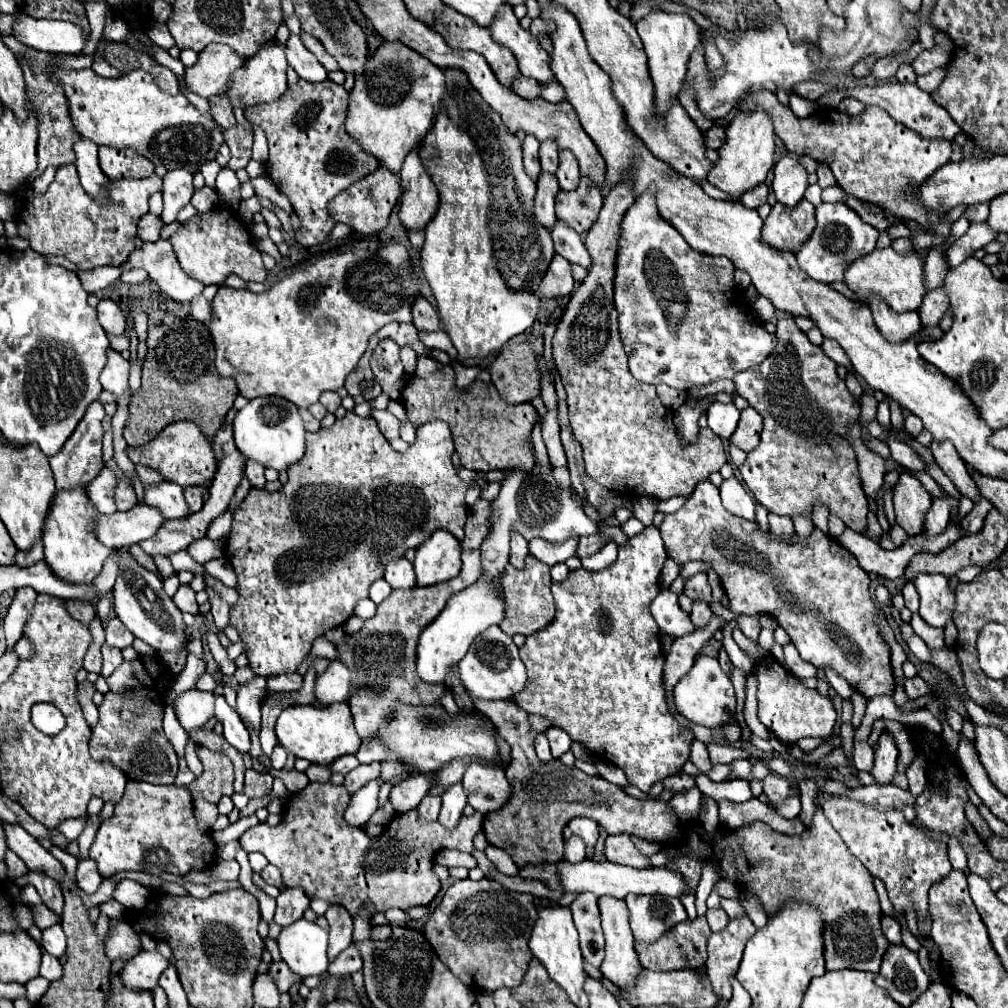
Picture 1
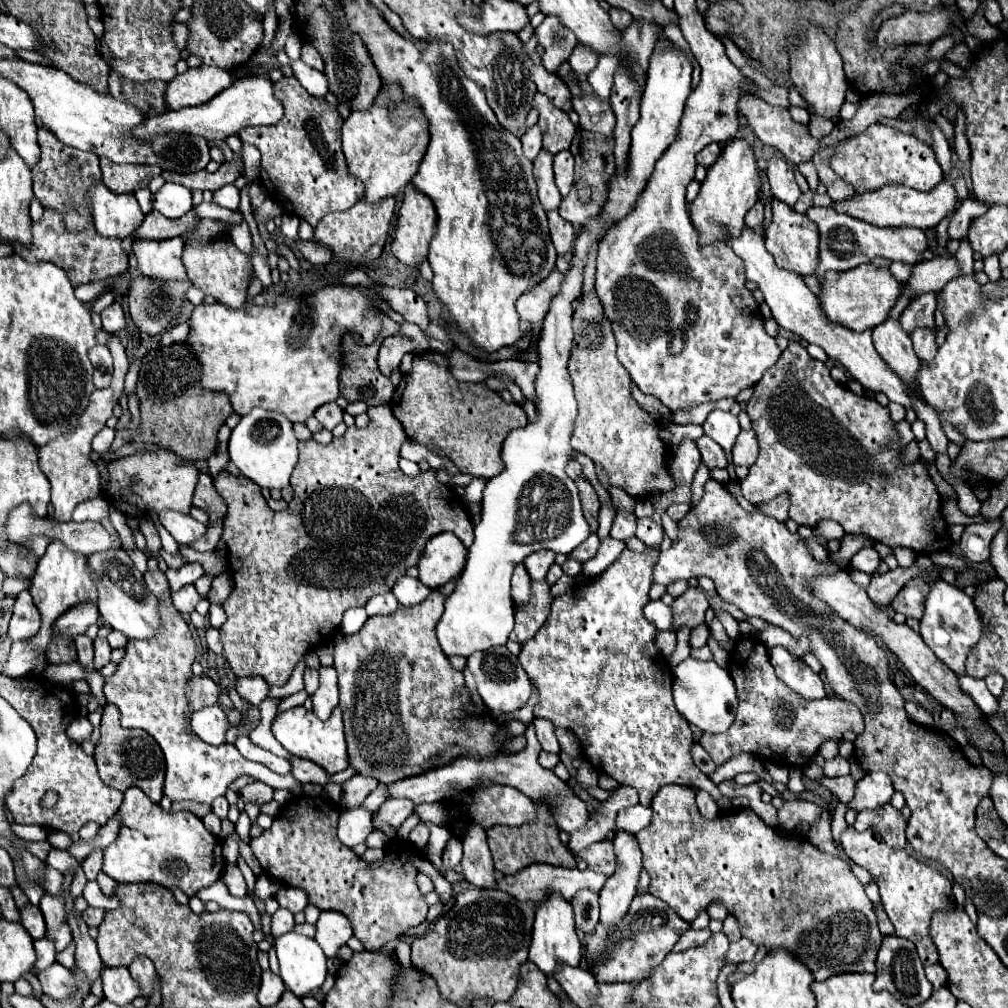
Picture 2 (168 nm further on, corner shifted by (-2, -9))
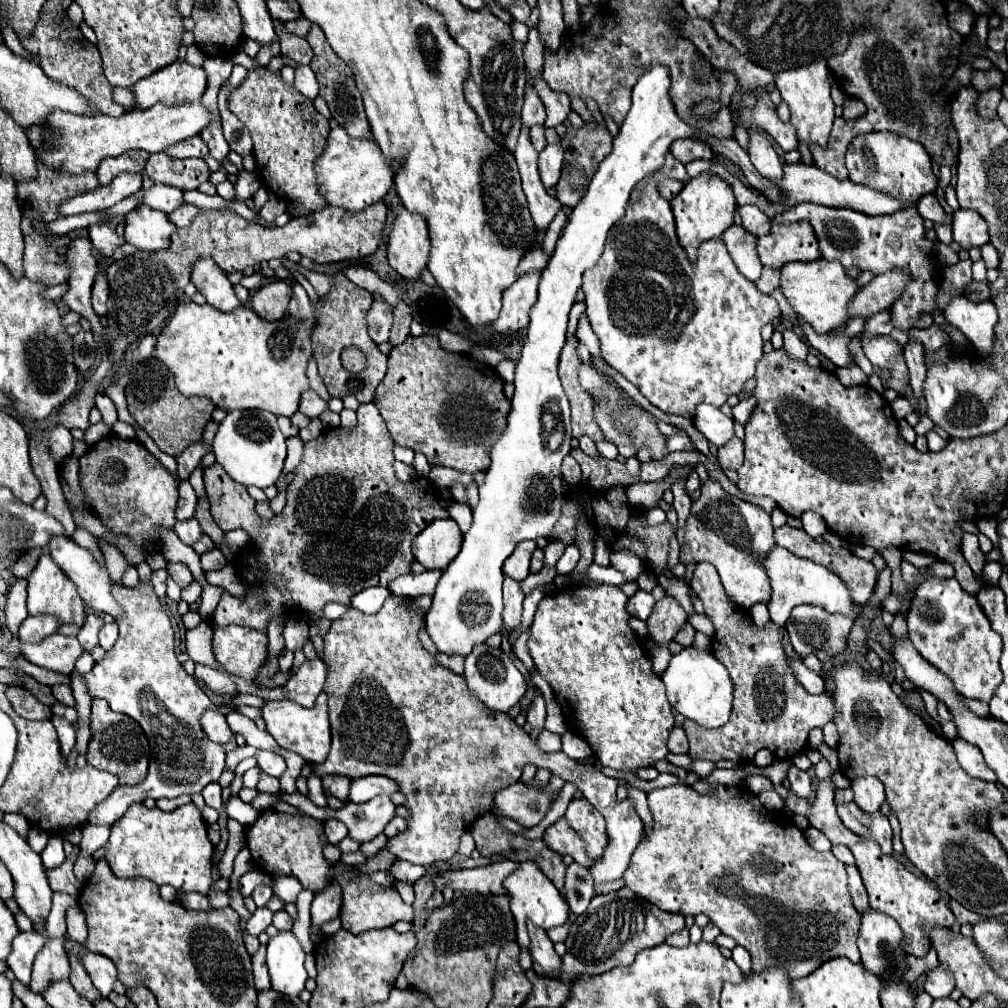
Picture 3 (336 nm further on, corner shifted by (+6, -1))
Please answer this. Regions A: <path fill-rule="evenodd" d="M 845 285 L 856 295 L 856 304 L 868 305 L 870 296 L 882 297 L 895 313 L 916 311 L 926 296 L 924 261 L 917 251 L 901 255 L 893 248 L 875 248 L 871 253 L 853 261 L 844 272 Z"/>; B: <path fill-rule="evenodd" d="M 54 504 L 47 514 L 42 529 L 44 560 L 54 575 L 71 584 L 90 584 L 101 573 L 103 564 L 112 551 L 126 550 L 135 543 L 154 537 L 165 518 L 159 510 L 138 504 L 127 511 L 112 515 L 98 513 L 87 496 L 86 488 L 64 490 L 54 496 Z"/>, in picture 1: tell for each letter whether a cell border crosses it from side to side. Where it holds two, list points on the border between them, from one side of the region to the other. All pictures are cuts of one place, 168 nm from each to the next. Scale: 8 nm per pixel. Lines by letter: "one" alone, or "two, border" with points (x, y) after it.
A: one
B: two, border (98, 513), (94, 517), (92, 524), (93, 533), (103, 544), (112, 550)

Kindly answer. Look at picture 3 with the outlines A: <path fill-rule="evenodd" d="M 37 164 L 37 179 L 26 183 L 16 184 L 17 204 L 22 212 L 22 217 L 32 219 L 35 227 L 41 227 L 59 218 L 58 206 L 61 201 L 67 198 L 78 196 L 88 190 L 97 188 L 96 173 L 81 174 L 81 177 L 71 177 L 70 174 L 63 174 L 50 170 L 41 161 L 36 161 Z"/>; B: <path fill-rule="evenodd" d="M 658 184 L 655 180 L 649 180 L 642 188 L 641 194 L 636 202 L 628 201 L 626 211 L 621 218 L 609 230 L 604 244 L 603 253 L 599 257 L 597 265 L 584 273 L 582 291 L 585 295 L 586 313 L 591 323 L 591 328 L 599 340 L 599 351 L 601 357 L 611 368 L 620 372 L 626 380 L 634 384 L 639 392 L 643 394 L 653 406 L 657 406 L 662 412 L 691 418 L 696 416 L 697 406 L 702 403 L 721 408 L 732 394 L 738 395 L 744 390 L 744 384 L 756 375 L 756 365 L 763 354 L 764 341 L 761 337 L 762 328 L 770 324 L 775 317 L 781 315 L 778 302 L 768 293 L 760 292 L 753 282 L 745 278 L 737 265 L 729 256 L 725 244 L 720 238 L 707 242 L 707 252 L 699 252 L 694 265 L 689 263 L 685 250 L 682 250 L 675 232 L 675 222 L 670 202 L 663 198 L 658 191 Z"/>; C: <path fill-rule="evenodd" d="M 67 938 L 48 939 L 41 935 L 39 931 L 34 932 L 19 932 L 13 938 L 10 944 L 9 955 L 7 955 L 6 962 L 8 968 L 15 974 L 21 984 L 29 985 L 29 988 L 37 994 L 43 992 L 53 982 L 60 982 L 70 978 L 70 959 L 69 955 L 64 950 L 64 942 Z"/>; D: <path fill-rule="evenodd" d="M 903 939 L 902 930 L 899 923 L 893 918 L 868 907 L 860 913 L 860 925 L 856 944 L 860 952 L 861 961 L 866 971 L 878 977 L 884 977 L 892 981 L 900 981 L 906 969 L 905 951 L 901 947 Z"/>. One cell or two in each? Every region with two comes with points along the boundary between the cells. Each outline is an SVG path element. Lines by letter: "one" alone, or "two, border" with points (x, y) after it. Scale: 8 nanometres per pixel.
A: one
B: one
C: two, border (47, 940), (33, 958), (28, 984)
D: one

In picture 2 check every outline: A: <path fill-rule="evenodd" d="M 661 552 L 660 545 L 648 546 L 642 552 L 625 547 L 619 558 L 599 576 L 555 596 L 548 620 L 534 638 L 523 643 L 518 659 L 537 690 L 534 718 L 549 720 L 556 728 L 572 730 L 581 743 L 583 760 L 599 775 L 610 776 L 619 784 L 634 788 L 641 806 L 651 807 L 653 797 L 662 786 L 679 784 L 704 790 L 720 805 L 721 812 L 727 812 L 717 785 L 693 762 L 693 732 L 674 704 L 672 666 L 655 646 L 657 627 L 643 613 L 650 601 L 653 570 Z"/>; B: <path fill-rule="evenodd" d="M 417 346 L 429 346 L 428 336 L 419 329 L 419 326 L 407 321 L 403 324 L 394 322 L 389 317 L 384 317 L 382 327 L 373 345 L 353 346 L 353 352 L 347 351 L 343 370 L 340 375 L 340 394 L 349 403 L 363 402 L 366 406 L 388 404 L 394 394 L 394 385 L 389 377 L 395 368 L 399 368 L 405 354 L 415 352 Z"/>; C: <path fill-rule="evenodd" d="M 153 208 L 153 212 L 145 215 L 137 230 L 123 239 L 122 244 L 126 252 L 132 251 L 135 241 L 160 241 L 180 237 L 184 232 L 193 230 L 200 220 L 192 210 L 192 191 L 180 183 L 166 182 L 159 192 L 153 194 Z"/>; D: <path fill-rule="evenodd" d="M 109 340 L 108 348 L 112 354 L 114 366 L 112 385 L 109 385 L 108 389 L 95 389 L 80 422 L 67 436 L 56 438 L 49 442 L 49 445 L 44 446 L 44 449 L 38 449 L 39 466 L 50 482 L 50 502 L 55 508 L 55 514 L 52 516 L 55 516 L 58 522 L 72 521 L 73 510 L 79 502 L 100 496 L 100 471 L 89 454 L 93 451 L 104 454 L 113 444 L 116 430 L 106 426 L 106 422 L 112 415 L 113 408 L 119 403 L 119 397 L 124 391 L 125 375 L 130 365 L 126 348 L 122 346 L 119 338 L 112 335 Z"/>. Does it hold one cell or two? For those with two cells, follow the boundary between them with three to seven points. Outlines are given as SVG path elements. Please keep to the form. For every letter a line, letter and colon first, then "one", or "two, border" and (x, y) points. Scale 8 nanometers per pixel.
A: one
B: two, border (400, 324), (400, 330), (395, 334), (386, 336), (377, 350), (377, 368), (388, 377)
C: two, border (154, 209), (170, 218), (180, 217), (191, 210)
D: two, border (105, 424), (91, 440), (91, 447), (94, 450)

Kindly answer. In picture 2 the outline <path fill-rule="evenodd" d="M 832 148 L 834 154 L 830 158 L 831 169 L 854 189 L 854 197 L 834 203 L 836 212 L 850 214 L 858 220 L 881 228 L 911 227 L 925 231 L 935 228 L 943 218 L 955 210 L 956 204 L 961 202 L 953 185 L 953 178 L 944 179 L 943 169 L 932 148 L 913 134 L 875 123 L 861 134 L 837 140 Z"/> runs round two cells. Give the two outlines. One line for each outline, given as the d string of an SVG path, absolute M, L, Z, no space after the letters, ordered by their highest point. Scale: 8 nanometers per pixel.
M871 124L861 134L837 140L832 148L831 169L853 186L854 195L880 190L887 185L903 185L917 191L928 191L944 179L943 169L928 144L913 134L900 132L889 125Z
M953 178L943 179L928 191L917 191L903 185L887 185L880 190L865 192L865 194L854 195L847 200L836 202L834 210L850 214L858 220L881 228L911 227L925 231L928 228L935 228L943 218L955 210L956 204L961 202L953 184Z

